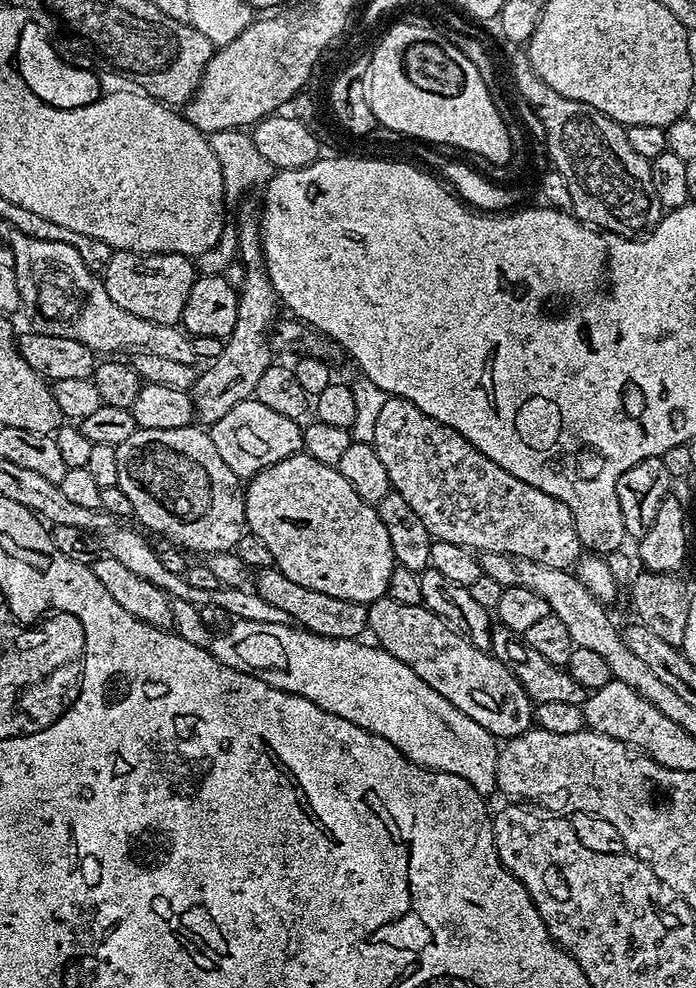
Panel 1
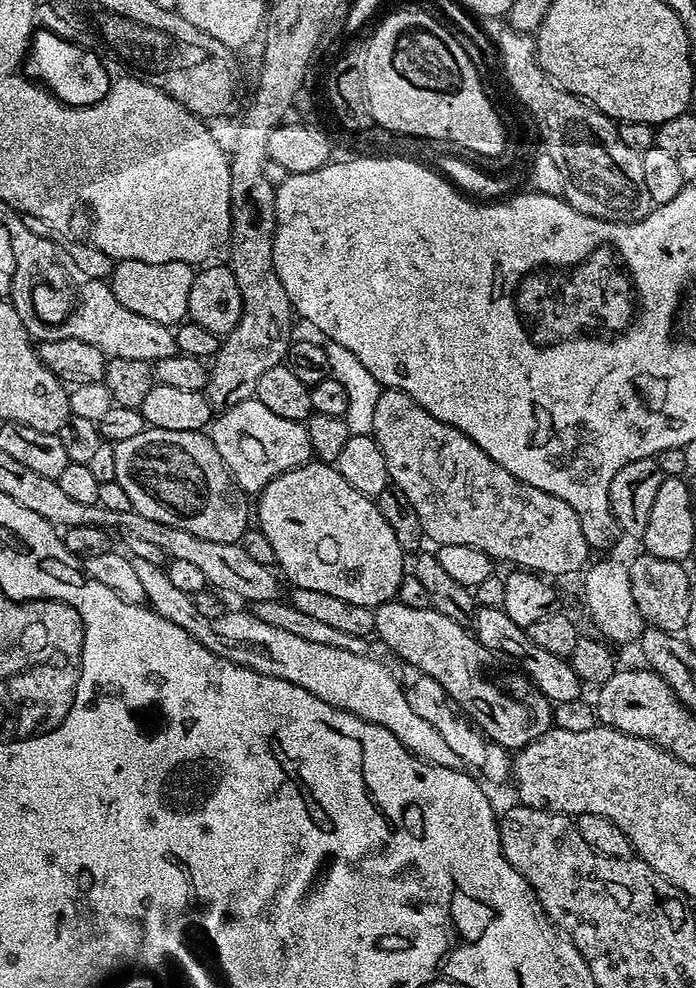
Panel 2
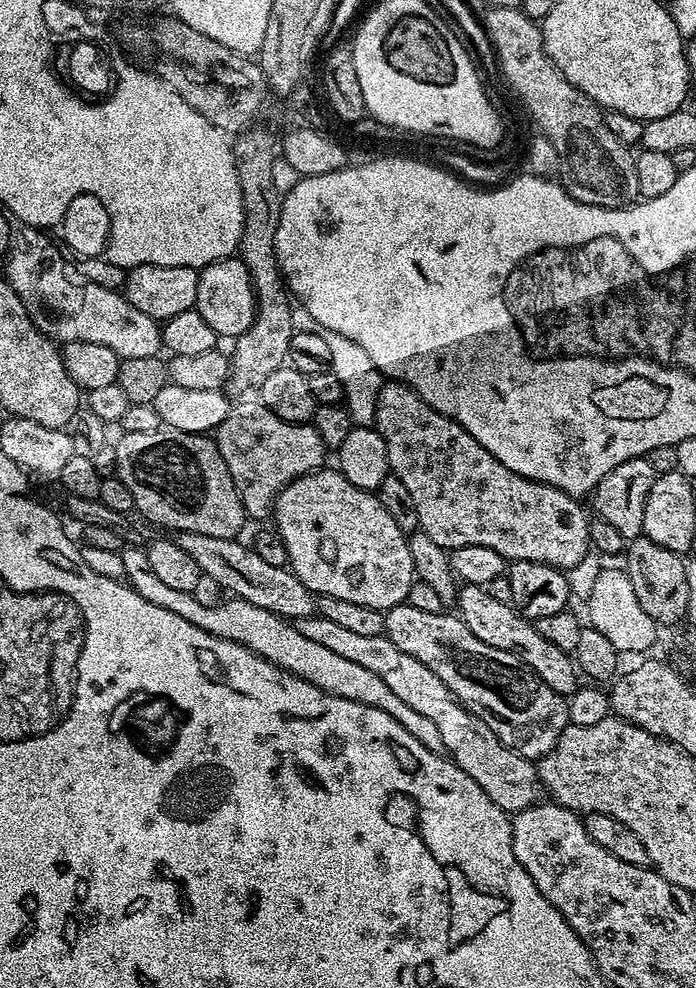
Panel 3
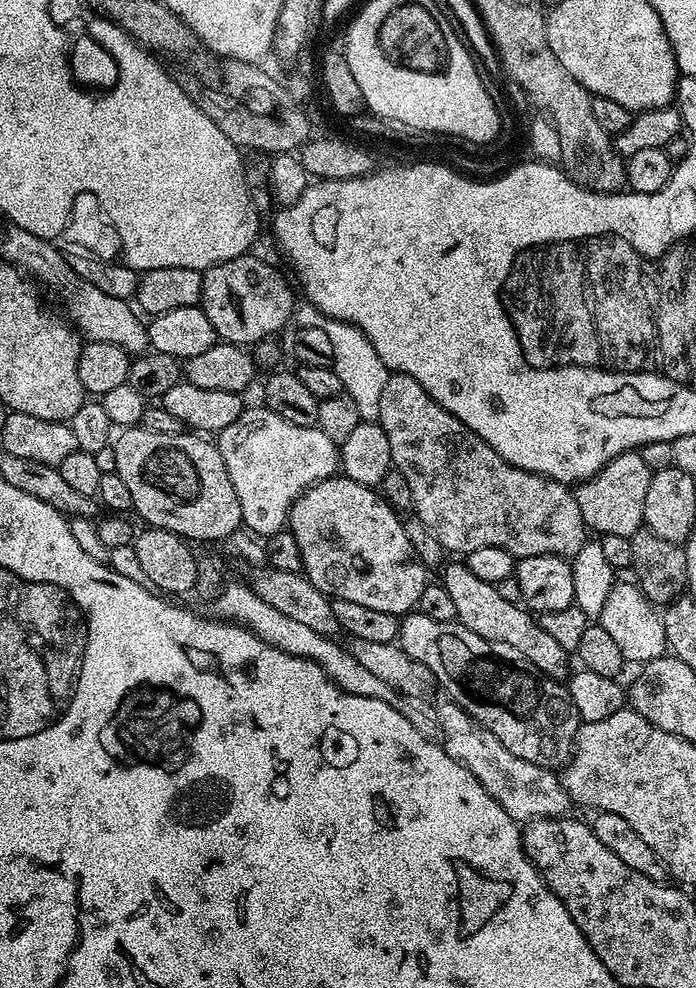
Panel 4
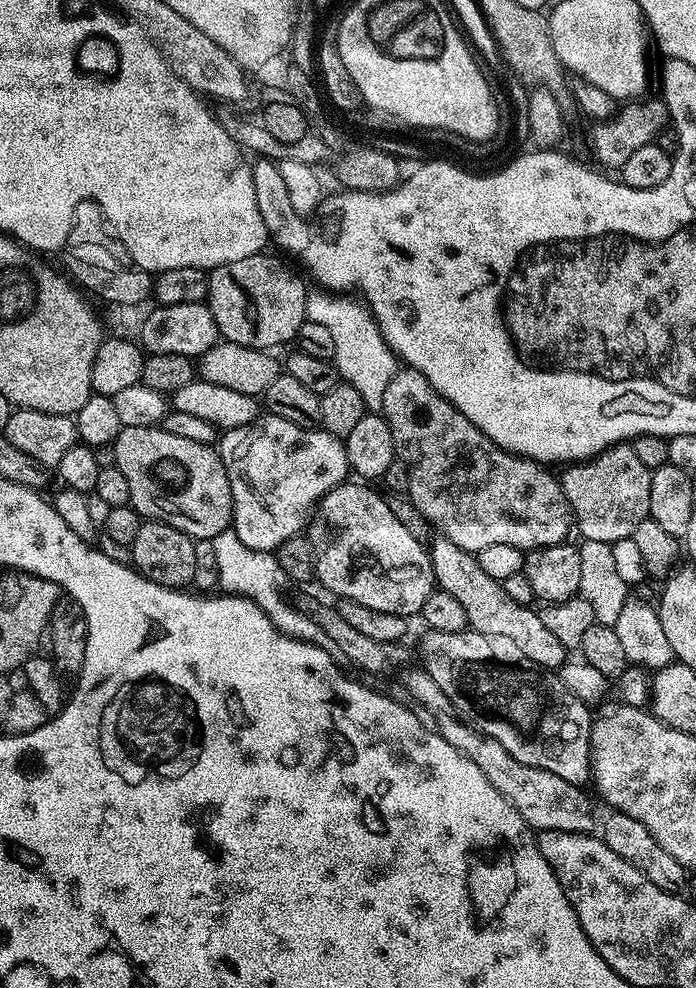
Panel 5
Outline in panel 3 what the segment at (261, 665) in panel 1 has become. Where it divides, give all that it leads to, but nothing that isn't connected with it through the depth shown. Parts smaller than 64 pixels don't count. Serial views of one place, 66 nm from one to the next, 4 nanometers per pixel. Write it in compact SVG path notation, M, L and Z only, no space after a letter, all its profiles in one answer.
M126 546L120 553L127 583L138 594L142 594L146 602L154 602L154 606L162 606L162 610L171 610L173 614L178 614L178 618L186 618L186 622L194 622L198 630L223 640L233 640L246 645L256 655L266 657L274 666L293 672L295 676L302 677L306 682L318 686L332 696L350 698L354 702L386 710L386 714L390 714L390 718L406 726L406 730L410 730L410 734L414 734L414 738L418 738L422 746L426 746L431 752L444 752L442 737L434 727L434 722L430 722L430 718L418 714L418 710L410 710L410 706L406 706L406 702L401 702L394 695L394 690L390 690L390 686L386 686L386 682L378 678L378 674L365 670L364 667L349 662L347 658L341 658L338 654L326 650L326 646L321 646L319 642L313 642L311 638L298 634L295 623L289 622L283 616L276 616L270 610L262 610L262 606L254 606L250 602L235 598L225 599L218 606L202 606L190 592L174 590L156 578L143 547Z

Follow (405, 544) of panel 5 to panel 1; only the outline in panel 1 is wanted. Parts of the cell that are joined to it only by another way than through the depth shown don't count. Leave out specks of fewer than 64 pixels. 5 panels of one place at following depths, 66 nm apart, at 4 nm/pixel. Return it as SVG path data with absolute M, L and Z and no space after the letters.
M297 454L263 468L247 481L244 489L244 523L247 531L266 542L274 567L286 574L290 582L298 582L306 590L322 590L330 598L346 598L359 604L370 605L386 596L390 574L397 567L390 534L386 534L375 507L358 498L358 490L342 478L336 467L326 466L307 454Z

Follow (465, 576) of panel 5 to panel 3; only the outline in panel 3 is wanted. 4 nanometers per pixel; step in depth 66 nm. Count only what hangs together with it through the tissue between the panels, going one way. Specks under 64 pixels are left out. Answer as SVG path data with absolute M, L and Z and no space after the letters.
M464 584L459 589L455 607L458 609L460 619L470 630L470 634L474 634L474 638L486 642L486 646L494 646L498 650L506 650L515 654L527 668L534 670L538 679L541 679L560 696L568 698L576 692L578 669L573 653L558 650L554 642L546 642L546 638L538 634L535 623L520 615L512 604L497 602L494 598L490 598L487 587Z

